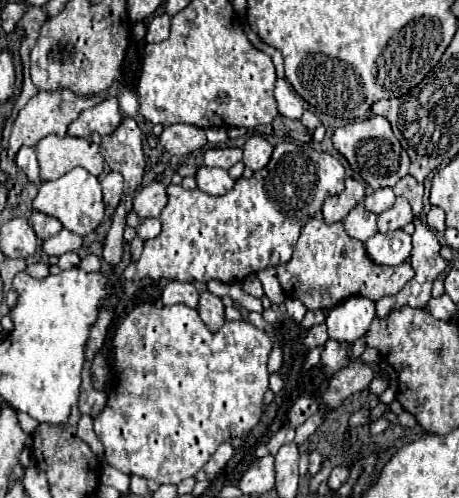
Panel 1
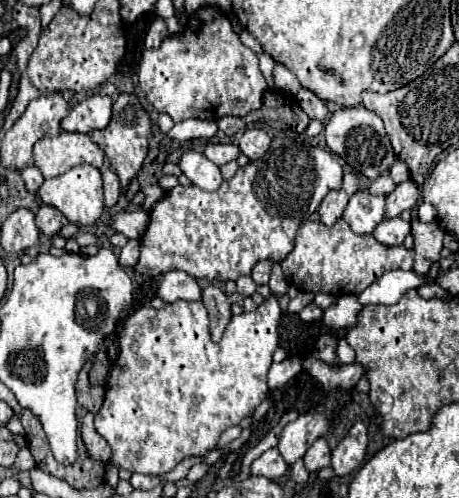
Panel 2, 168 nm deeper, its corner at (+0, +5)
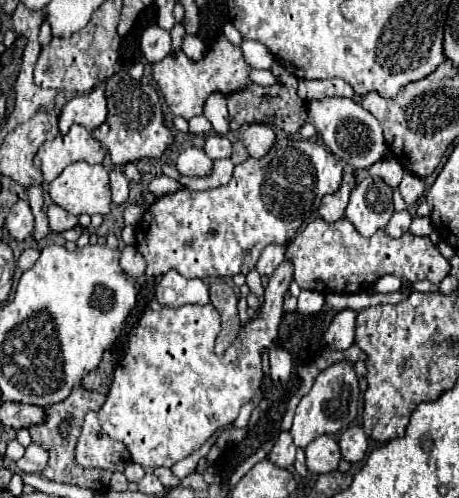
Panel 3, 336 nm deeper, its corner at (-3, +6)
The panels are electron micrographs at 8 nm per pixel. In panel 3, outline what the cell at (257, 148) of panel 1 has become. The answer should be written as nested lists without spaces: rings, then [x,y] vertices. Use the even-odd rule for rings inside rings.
[[[250,124],[242,134],[242,142],[252,158],[262,158],[272,148],[274,140],[274,130],[266,124]]]

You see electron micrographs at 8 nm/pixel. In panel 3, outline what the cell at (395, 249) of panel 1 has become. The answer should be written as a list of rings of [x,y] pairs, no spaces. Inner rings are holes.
[[[408,210],[394,212],[388,226],[386,226],[386,234],[392,238],[400,238],[410,228],[410,222],[412,222],[412,216],[408,214]]]

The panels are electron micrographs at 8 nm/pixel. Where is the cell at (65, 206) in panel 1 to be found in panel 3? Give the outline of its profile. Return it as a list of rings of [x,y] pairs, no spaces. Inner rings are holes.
[[[74,162],[70,166],[66,166],[62,170],[62,174],[50,184],[50,196],[52,200],[68,210],[70,214],[74,216],[80,216],[80,214],[108,214],[110,212],[110,204],[112,204],[112,198],[110,198],[110,180],[108,180],[108,170],[102,166],[102,164],[88,164],[88,162]]]

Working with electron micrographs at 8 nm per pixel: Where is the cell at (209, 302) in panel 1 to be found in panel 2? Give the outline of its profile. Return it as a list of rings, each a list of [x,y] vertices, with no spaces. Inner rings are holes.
[[[207,285],[203,289],[203,303],[211,319],[211,339],[217,343],[223,335],[223,329],[231,321],[231,303],[227,295],[215,285]]]

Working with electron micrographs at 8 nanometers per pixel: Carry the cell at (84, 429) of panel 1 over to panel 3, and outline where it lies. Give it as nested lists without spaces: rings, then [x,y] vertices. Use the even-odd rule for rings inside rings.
[[[96,412],[86,414],[74,456],[80,466],[102,468],[110,472],[124,472],[124,468],[130,464],[128,448],[102,432]]]

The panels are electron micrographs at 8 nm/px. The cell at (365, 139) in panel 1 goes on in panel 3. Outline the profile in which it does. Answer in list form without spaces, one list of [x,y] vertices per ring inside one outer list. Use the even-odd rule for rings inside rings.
[[[322,98],[322,100],[310,100],[306,102],[306,112],[314,128],[318,130],[324,144],[338,156],[340,160],[352,164],[354,168],[368,168],[374,162],[382,160],[386,154],[386,142],[382,136],[382,126],[378,120],[364,110],[358,102],[352,98]]]

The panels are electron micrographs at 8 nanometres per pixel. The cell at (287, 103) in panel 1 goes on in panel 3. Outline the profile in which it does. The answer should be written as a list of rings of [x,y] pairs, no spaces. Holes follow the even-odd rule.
[[[244,40],[240,44],[240,50],[246,58],[246,50],[252,50],[252,68],[270,68],[274,64],[272,54],[268,52],[268,48],[260,42],[252,42],[252,40]]]

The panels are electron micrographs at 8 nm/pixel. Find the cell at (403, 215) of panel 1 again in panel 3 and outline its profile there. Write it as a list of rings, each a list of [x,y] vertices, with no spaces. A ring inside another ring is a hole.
[[[408,172],[404,174],[404,178],[400,182],[400,194],[402,194],[406,204],[416,202],[424,194],[424,190],[426,190],[426,184],[424,184],[424,180],[420,176],[408,174]]]

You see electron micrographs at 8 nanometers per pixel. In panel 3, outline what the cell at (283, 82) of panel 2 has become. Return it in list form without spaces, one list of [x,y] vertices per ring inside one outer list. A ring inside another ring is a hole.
[[[252,70],[250,72],[250,78],[252,78],[254,84],[260,84],[260,86],[270,86],[270,84],[276,84],[278,82],[274,78],[274,74],[268,72],[268,70]]]

